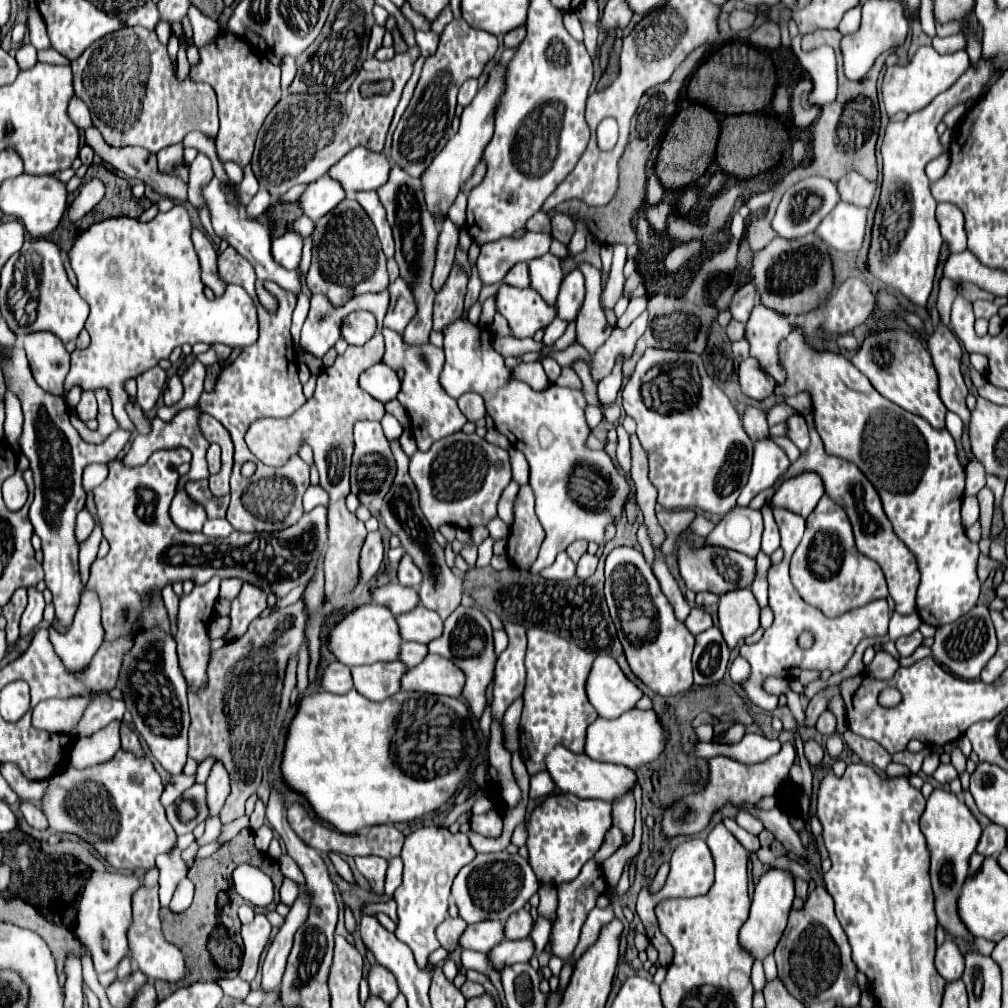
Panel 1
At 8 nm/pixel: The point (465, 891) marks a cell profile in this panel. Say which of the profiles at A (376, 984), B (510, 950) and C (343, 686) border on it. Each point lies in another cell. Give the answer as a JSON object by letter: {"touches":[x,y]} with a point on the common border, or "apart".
{"A":"apart","B":"apart","C":"apart"}

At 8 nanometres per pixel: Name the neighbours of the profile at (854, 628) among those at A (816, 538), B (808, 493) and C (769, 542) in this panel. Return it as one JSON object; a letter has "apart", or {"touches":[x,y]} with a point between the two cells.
{"A":{"touches":[802,596]},"B":{"touches":[791,511]},"C":{"touches":[777,527]}}

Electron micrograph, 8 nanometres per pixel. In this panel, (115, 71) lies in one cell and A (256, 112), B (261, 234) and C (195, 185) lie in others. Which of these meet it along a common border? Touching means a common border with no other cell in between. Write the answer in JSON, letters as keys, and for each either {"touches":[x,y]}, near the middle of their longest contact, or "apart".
{"A":{"touches":[217,115]},"B":{"touches":[218,179]},"C":{"touches":[210,161]}}

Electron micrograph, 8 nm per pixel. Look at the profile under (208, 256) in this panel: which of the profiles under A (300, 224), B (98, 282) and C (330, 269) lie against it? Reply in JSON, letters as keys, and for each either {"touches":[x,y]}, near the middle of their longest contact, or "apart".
{"A":"apart","B":{"touches":[197,256]},"C":"apart"}

